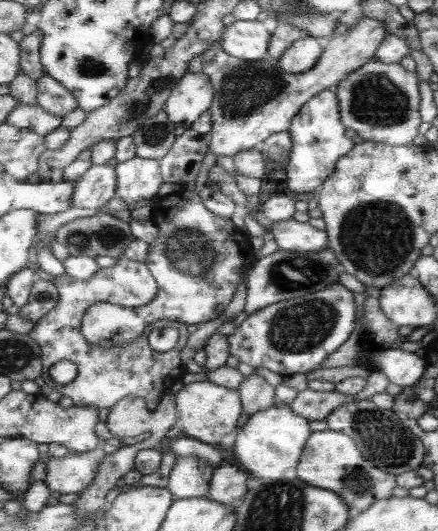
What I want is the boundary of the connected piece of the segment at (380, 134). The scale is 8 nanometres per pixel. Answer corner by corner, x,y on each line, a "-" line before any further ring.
371,58
361,67
346,74
337,86
331,86
338,102
340,123
355,130
363,141
391,146
411,143
422,120
418,113
418,78
398,63
381,63

